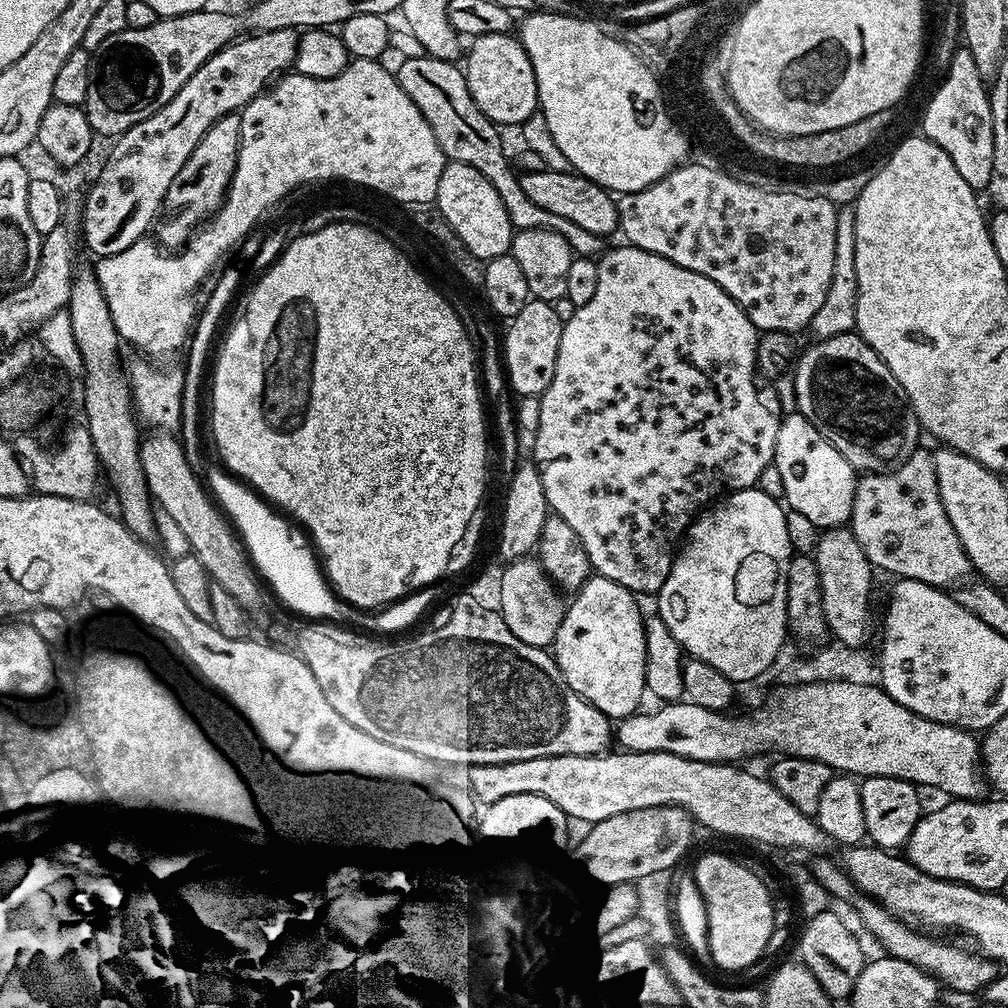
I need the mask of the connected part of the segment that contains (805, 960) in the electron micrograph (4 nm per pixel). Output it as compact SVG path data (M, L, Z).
M831 910L808 918L804 925L805 928L800 932L799 963L805 964L810 974L818 978L818 986L822 986L822 990L833 1001L847 1001L858 982L858 974L862 974L866 963L857 938L842 926L841 919Z

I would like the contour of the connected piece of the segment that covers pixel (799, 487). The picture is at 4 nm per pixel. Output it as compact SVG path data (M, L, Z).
M794 411L781 419L776 443L774 472L775 468L777 474L780 475L780 484L784 487L785 497L783 496L783 499L787 507L791 511L793 508L802 519L809 520L814 527L822 528L821 530L836 529L851 521L858 473L850 466L850 462L846 462L846 458L842 458L838 450L834 450L834 446L830 446L828 439L801 412Z

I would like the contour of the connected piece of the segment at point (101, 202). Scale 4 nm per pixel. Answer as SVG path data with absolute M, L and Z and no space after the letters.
M290 27L245 34L225 44L166 106L115 137L116 145L82 203L82 244L93 252L93 257L117 256L126 246L134 246L134 242L149 235L174 178L178 178L178 170L186 166L186 158L194 154L194 146L202 142L206 130L227 112L243 110L269 87L284 70L280 68L295 61L297 39L297 29Z

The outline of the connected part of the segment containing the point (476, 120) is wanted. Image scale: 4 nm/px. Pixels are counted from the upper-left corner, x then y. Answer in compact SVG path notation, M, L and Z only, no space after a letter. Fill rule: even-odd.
M405 56L399 61L401 64L394 68L396 81L410 94L410 98L422 110L422 114L428 122L430 128L434 130L434 136L438 138L440 149L444 151L445 157L451 162L462 162L466 166L474 166L488 182L498 190L502 198L502 204L506 206L506 214L510 218L513 229L519 230L524 228L549 228L551 231L557 231L558 234L564 235L566 242L572 247L576 256L599 257L605 251L605 241L598 234L590 234L583 226L577 226L576 223L570 222L570 218L558 218L558 214L550 214L550 210L542 210L542 206L534 206L530 198L526 198L526 190L522 190L520 185L520 176L518 172L508 165L508 156L504 153L504 144L500 141L501 129L493 124L482 110L474 102L474 98L468 89L468 83L464 77L463 71L450 60L439 60L436 56Z

